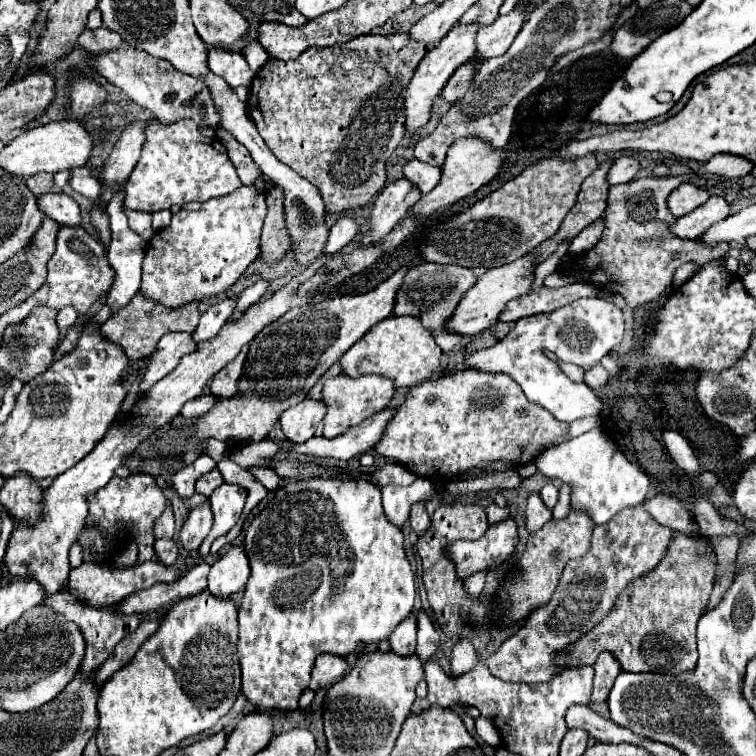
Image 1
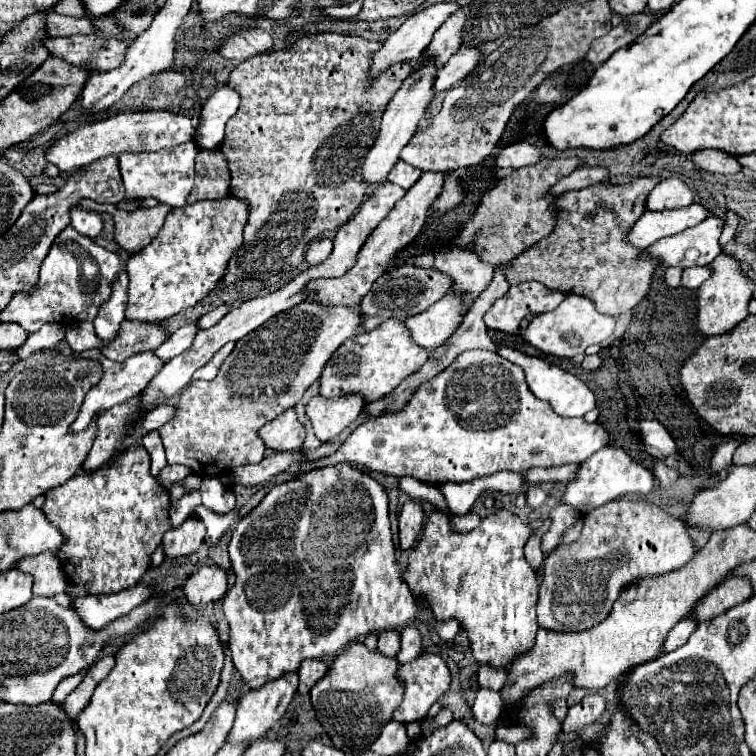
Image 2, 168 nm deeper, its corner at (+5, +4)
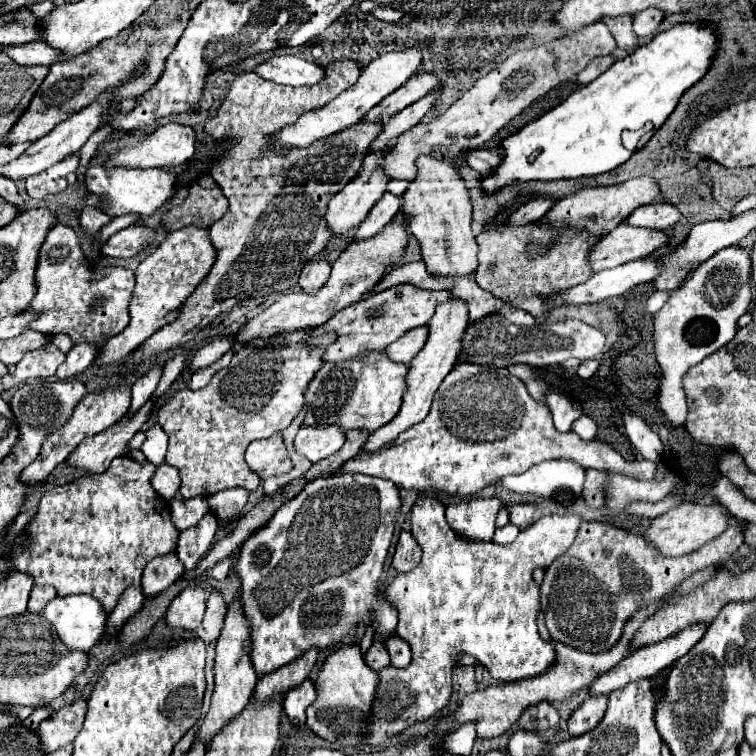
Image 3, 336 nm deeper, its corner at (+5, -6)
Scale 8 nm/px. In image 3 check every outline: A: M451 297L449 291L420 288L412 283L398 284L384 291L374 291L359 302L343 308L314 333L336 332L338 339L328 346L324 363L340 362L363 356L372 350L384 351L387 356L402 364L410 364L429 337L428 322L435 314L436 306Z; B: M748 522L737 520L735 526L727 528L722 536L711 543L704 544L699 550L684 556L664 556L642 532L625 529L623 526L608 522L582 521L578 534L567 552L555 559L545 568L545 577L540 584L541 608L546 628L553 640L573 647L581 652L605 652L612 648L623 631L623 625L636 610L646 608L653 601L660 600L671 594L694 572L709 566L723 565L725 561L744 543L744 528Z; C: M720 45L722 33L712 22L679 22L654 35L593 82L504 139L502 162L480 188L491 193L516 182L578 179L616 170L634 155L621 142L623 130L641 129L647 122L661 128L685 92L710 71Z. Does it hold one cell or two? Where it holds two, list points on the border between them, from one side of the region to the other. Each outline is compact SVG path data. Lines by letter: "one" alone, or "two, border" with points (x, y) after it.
A: two, border (427, 325), (418, 325), (408, 329), (384, 351)
B: one
C: one

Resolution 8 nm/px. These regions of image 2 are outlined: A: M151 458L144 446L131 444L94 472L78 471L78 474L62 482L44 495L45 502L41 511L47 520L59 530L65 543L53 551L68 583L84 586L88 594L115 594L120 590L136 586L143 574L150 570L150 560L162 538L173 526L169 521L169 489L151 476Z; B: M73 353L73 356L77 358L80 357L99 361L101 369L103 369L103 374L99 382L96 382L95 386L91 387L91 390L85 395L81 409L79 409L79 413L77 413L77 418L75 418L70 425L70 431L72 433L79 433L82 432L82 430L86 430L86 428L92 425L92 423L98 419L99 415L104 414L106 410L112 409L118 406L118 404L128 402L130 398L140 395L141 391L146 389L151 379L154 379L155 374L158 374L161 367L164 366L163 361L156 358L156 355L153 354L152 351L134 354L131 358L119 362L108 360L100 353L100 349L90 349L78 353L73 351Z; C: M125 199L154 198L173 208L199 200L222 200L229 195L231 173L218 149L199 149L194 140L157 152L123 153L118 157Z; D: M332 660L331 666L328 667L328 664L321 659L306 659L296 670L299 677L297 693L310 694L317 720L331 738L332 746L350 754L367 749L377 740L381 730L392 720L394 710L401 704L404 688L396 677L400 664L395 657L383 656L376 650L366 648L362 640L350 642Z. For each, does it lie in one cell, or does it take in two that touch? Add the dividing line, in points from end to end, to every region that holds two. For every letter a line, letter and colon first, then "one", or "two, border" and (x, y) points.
A: one
B: one
C: two, border (200, 149), (194, 158), (194, 180), (186, 197), (186, 204)
D: two, border (328, 667), (309, 691), (310, 693)

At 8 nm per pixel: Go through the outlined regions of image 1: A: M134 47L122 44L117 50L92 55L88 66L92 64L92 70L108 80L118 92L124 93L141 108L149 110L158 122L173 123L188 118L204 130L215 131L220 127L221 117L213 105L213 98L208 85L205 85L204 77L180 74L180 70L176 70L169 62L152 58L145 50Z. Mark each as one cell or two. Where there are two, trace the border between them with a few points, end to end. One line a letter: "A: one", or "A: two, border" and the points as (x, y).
A: one

